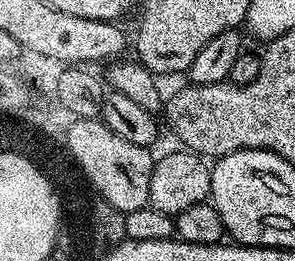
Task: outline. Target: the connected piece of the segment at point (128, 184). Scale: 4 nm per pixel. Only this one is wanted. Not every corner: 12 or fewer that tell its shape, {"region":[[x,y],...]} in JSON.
{"region":[[98,118],[70,139],[108,199],[148,206],[155,159]]}

